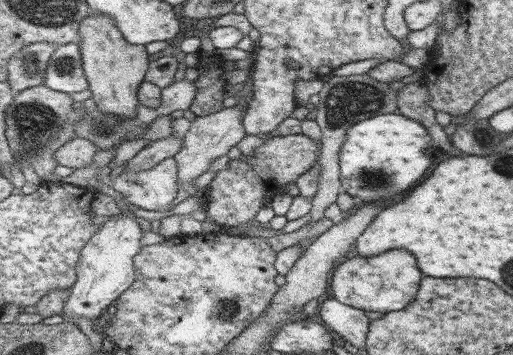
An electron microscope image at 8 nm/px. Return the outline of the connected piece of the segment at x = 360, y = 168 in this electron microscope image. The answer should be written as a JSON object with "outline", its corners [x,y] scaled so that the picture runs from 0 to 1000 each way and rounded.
{"outline":[[[756,318],[686,349],[663,408],[659,451],[665,527],[712,572],[760,563],[768,546],[807,518],[838,473],[846,423],[838,411],[838,383],[817,344],[803,344],[780,318]]]}

